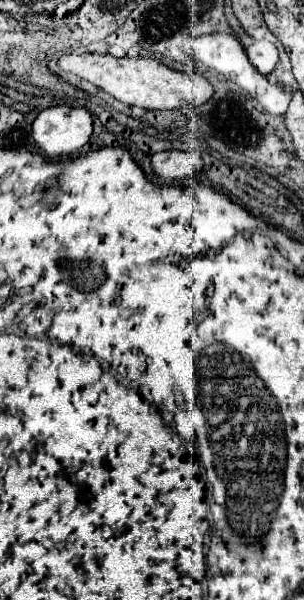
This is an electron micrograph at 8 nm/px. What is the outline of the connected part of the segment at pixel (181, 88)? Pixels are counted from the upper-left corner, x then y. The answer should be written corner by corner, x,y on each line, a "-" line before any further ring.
82,53
82,55
62,55
58,65
64,71
72,71
88,79
90,83
102,87
118,101
130,107
144,107
144,109
176,109
188,105
202,105
214,95
214,85
196,71
174,71
156,59
146,57
112,57
112,55
98,55
98,53

